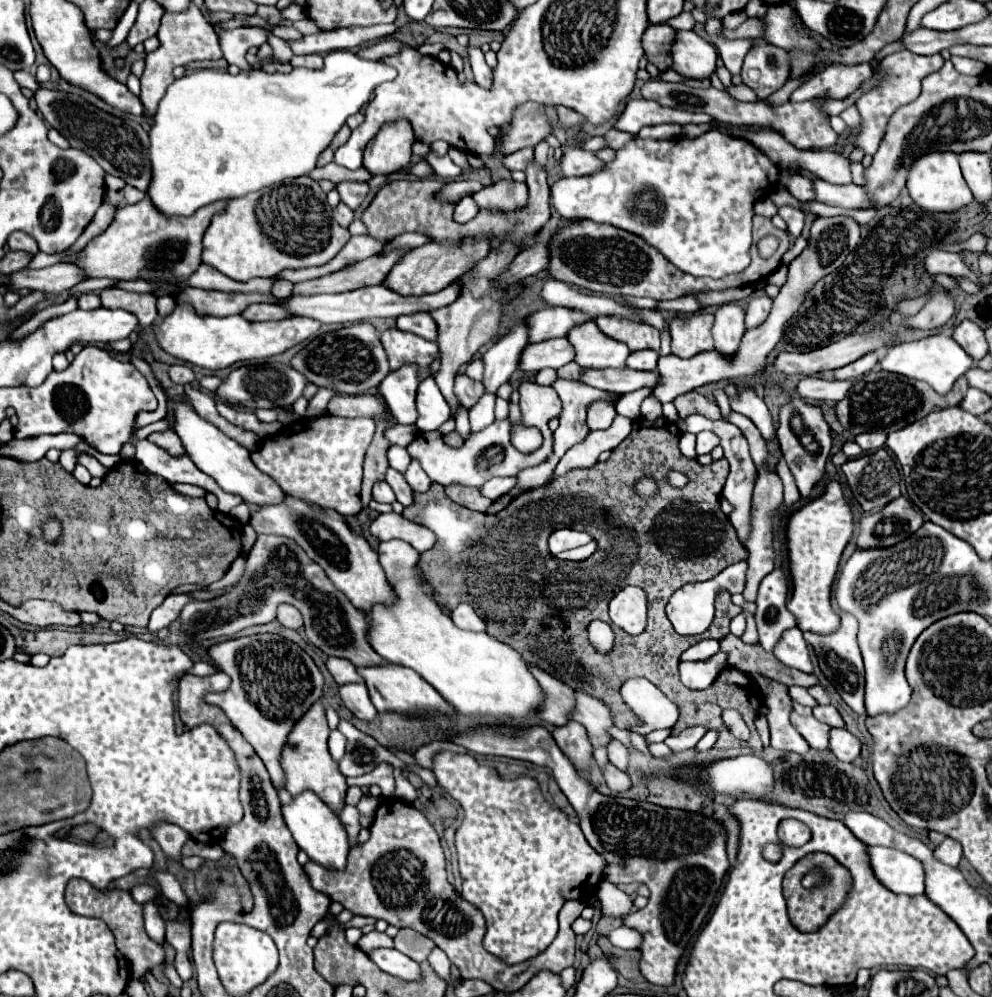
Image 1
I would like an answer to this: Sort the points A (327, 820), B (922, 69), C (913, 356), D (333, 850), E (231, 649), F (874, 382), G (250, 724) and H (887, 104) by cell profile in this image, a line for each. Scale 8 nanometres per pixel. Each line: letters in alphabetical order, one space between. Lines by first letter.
A D
B H
C
E G
F

